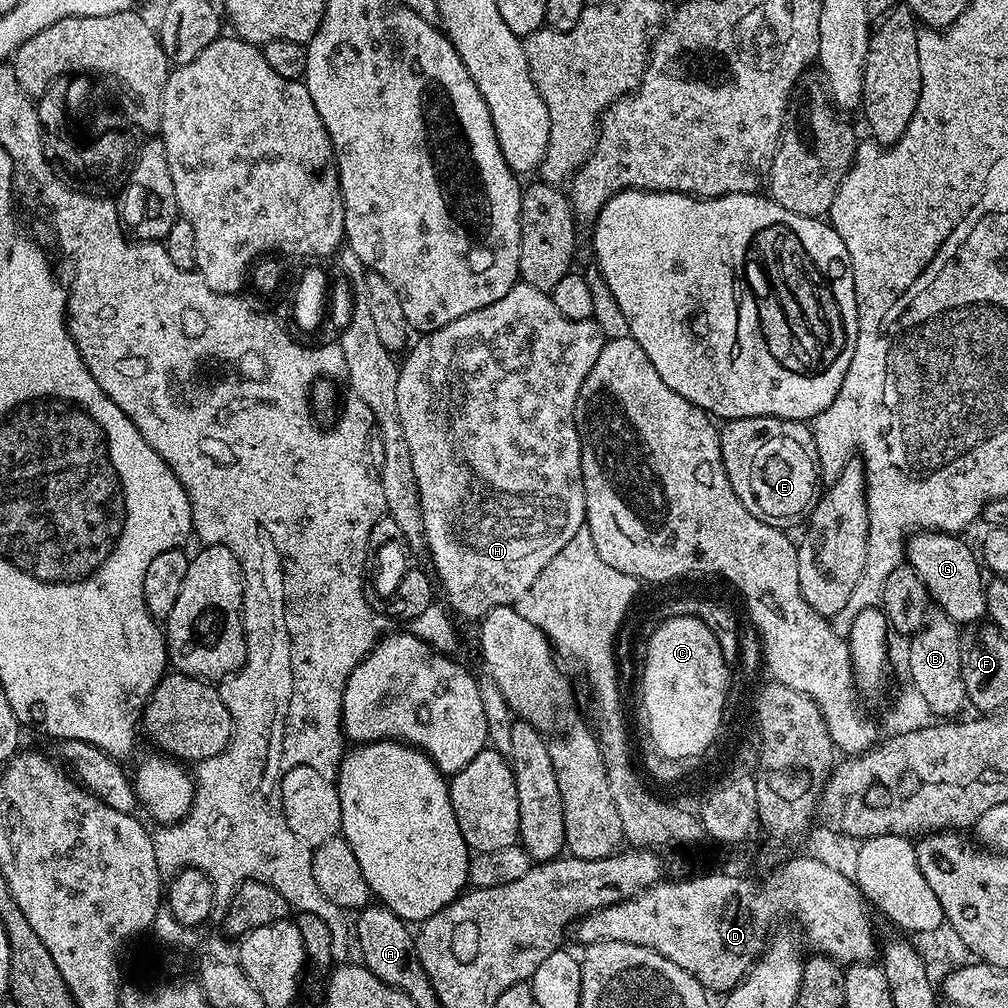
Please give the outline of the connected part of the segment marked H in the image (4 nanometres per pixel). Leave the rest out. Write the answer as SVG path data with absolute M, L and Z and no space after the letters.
M518 282L505 296L498 298L498 302L494 302L488 308L474 310L470 314L466 314L438 330L421 335L419 337L420 341L417 344L415 341L407 349L406 355L403 357L405 360L402 360L400 373L398 374L398 418L402 422L402 434L406 438L406 443L410 445L410 462L414 466L414 478L418 484L418 498L422 506L422 526L424 527L426 552L427 555L432 555L433 569L431 568L431 571L434 573L435 579L438 581L438 584L438 579L440 579L440 584L444 587L445 594L448 595L449 603L447 602L447 605L452 610L454 608L456 611L461 612L464 616L479 618L485 616L492 608L515 605L516 601L522 598L522 594L526 594L526 590L530 590L530 586L534 586L534 578L538 578L538 574L542 574L542 570L546 570L546 565L550 563L550 558L554 558L554 554L558 554L558 550L562 550L562 546L566 546L566 542L570 542L570 538L574 538L574 534L578 534L578 530L585 527L584 479L582 478L582 466L580 465L580 435L576 429L576 399L582 390L582 382L586 382L586 374L590 374L590 366L594 366L594 362L598 362L598 354L602 350L606 339L606 333L596 323L595 319L571 320L566 318L562 314L562 310L558 310L558 306L554 306L549 293L539 292L534 290L534 286Z

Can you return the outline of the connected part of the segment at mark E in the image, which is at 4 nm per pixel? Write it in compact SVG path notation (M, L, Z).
M773 416L730 420L723 427L719 429L722 462L726 466L730 486L734 486L734 494L738 494L742 506L746 506L746 510L750 510L754 518L785 530L791 529L791 524L796 524L799 520L800 523L807 521L822 495L820 460L816 456L816 443L811 427L799 420L783 420Z

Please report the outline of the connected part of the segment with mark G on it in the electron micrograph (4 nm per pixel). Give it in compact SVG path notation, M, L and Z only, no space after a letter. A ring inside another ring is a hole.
M922 530L913 533L906 542L906 562L915 570L918 578L922 578L929 597L934 599L939 611L945 612L958 625L975 625L986 616L986 576L973 545L971 548L960 539L959 535L951 532Z

